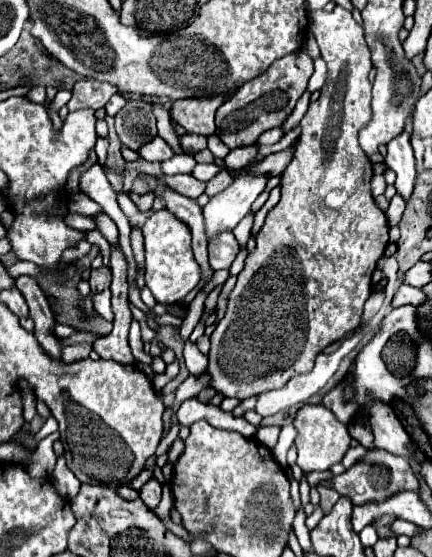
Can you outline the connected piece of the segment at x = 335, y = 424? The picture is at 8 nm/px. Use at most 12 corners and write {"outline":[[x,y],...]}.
{"outline":[[305,404],[297,466],[329,470],[349,450],[347,426],[323,404]]}

